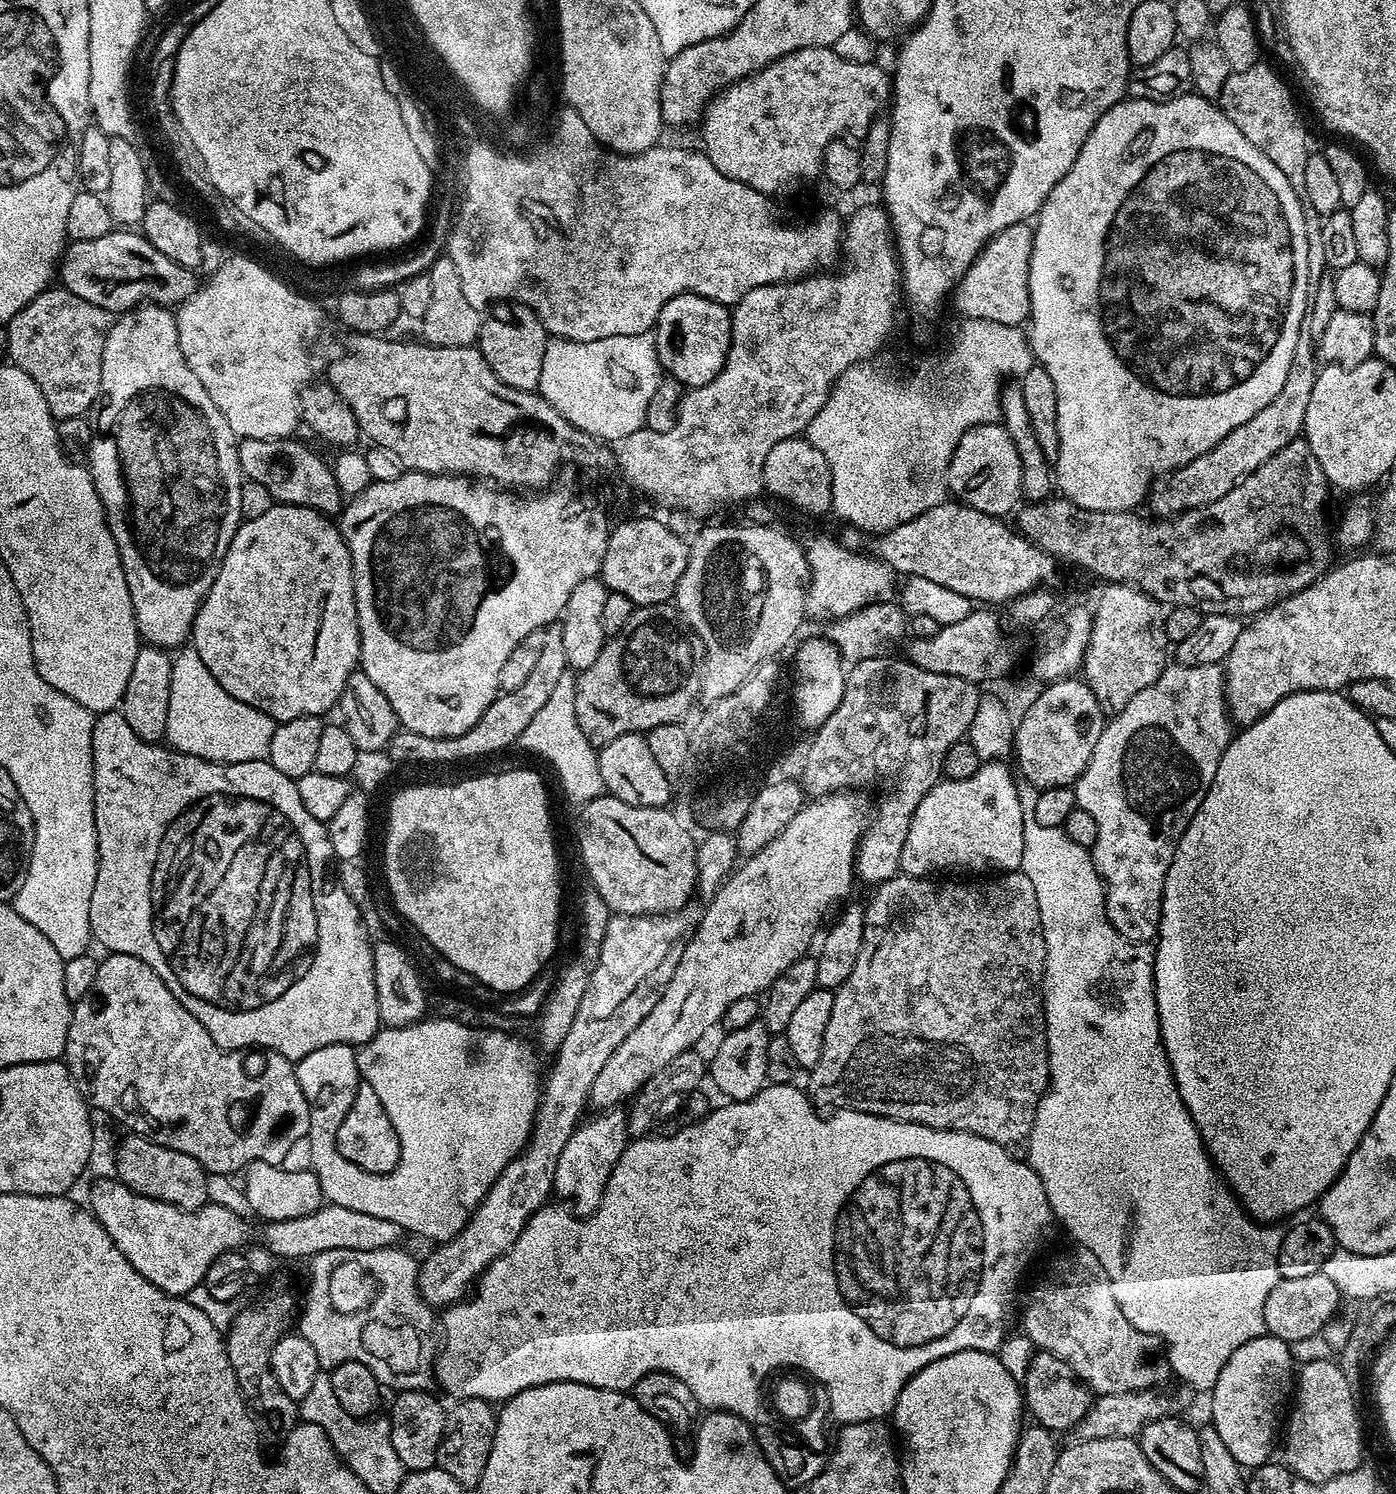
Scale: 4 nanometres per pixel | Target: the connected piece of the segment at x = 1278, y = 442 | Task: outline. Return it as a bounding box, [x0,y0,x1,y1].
[1146,347,1318,518]

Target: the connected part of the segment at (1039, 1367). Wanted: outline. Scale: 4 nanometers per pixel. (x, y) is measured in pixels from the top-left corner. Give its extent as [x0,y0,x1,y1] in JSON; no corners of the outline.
[1022,1351,1094,1434]

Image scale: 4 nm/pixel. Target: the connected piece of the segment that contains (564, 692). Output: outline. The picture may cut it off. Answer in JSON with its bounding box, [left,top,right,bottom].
[518,669,605,806]

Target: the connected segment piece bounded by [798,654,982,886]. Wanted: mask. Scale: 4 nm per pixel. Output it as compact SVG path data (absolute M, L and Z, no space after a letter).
M888 654L866 658L864 661L853 663L847 669L844 678L844 693L842 694L842 702L838 702L838 706L834 710L834 714L830 714L830 718L826 718L826 722L822 722L822 726L815 729L813 739L809 743L809 753L807 755L806 770L799 774L798 780L802 785L805 793L809 797L819 798L829 796L831 792L842 792L845 790L861 790L867 784L881 784L884 787L884 793L880 796L880 801L876 804L876 817L867 821L863 836L860 837L860 844L856 848L856 866L855 875L860 876L869 886L877 884L885 884L890 878L894 878L900 872L900 859L902 858L902 846L906 842L906 834L910 830L910 822L914 810L918 806L918 802L922 802L922 798L927 792L938 783L942 776L942 765L946 750L950 750L950 746L954 746L958 741L965 739L968 735L968 728L974 720L975 711L982 697L982 692L975 684L970 681L964 681L962 678L951 677L950 674L930 673L929 670L906 666L900 668L900 664L896 660L891 660Z

